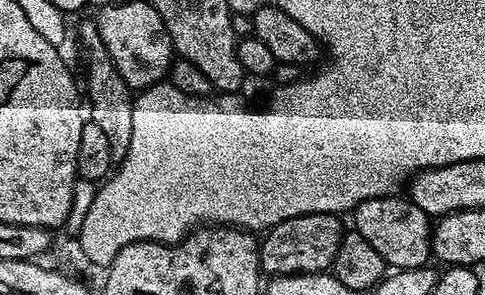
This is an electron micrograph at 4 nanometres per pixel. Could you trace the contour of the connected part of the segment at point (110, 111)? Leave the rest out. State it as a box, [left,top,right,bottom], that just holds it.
[76,17,134,160]

